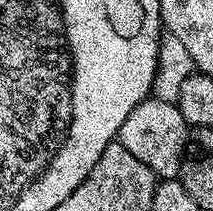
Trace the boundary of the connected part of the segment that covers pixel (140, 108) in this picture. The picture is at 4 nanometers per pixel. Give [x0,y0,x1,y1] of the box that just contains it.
[119,97,191,179]

